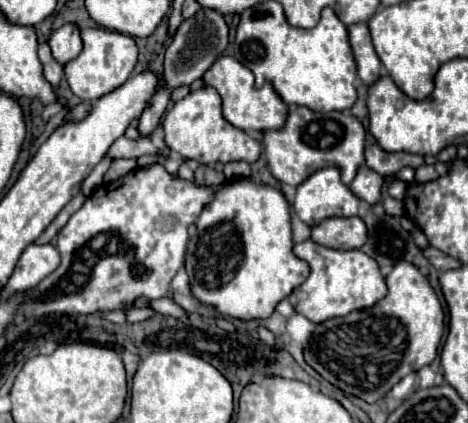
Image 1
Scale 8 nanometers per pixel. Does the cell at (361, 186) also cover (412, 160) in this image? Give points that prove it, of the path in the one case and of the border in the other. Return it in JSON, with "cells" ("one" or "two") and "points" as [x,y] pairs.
{"cells":"two","points":[[364,165],[367,165],[369,168],[371,168],[371,170],[374,170],[377,174],[380,174],[384,177]]}

